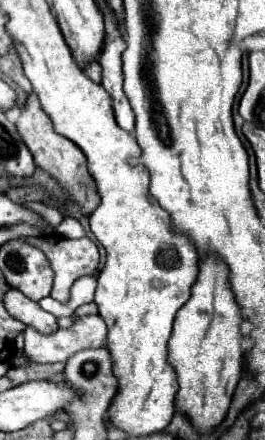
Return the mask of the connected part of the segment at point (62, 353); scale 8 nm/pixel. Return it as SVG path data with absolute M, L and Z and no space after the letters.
M99 315L75 317L69 329L57 329L53 335L41 335L33 327L25 329L25 355L35 363L67 363L75 351L103 347L107 325Z

